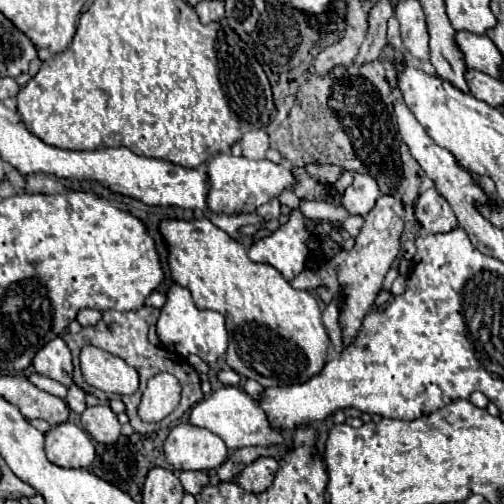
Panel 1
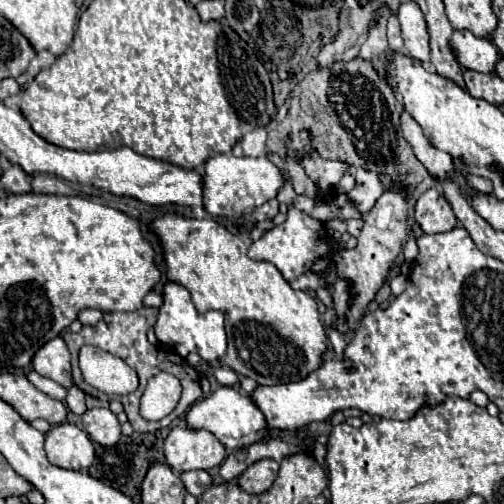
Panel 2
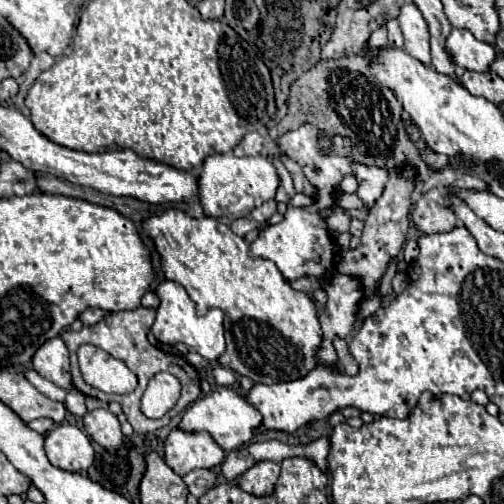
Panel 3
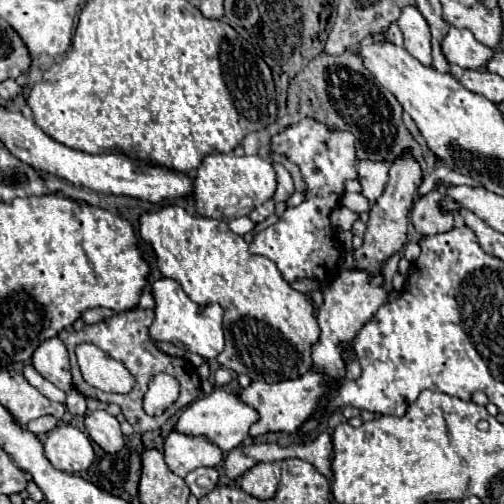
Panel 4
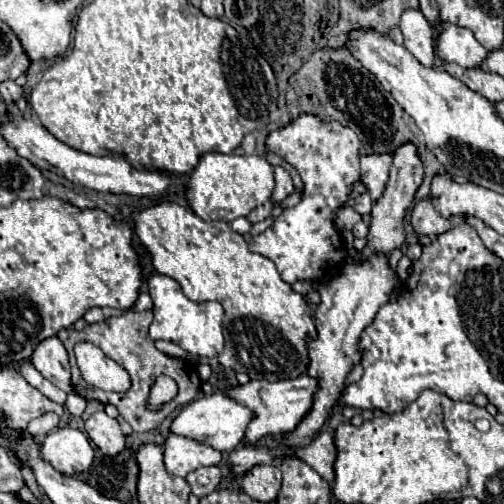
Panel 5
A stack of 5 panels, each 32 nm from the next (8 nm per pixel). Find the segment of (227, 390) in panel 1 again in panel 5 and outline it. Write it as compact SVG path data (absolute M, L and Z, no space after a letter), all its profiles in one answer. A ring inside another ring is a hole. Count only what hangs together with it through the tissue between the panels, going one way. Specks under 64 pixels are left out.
M216 390L212 394L200 396L198 400L184 406L178 416L170 424L170 432L178 436L192 438L200 444L212 446L220 452L232 452L242 440L248 426L248 420L252 420L252 412L240 404L236 404L232 398L228 398L222 390Z

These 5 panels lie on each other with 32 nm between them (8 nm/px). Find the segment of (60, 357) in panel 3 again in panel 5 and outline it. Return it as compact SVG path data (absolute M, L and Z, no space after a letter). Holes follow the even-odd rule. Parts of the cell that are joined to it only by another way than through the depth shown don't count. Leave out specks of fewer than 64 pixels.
M52 336L42 340L34 352L32 352L32 364L34 368L48 378L52 384L56 384L64 392L72 392L70 386L70 366L68 366L68 354L64 344Z

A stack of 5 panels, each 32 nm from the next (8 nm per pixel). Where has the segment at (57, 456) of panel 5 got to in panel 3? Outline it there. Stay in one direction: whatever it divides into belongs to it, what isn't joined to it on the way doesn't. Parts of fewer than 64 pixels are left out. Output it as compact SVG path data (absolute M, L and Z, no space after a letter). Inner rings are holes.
M68 422L54 426L46 434L44 448L46 448L48 460L56 468L62 468L68 472L86 470L94 462L94 448L90 438Z

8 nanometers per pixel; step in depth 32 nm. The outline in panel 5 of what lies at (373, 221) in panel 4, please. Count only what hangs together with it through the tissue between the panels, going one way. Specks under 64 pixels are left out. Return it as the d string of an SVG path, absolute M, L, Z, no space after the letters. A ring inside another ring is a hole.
M406 142L400 148L396 148L394 164L392 164L392 170L390 170L390 180L386 184L384 194L376 200L376 204L372 208L368 246L362 250L360 260L366 260L374 252L390 254L394 248L400 248L404 244L404 216L406 216L406 208L412 206L412 198L414 198L416 190L422 184L422 176L424 176L424 166L422 166L422 160L418 156L418 148L412 142Z

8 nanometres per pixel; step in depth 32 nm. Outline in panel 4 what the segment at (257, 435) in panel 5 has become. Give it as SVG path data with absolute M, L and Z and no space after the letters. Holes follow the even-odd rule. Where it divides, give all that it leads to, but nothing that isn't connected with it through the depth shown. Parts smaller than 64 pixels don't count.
M306 372L296 380L282 380L282 382L250 382L246 388L240 388L236 396L246 402L250 408L258 412L258 420L250 426L250 438L258 438L266 432L296 432L312 412L316 412L316 400L320 400L320 392L324 392L324 376L316 376L316 372Z

